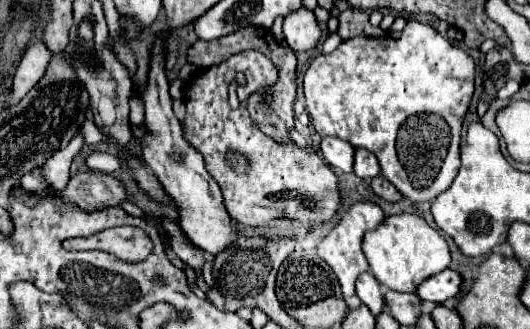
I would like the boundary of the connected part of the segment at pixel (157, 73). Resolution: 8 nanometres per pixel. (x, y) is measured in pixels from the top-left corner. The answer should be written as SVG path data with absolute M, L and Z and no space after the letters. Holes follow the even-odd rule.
M163 34L157 38L157 42L153 46L149 82L147 82L147 90L143 94L145 128L149 130L149 134L141 140L143 142L143 158L145 158L147 166L153 170L153 174L157 176L157 180L161 182L163 190L173 198L173 202L179 210L179 224L181 224L183 232L187 234L187 238L195 246L199 246L215 256L217 252L223 252L225 248L235 244L239 230L235 228L233 218L225 210L223 196L221 196L217 182L207 174L207 170L203 166L203 156L199 152L195 152L195 148L185 142L181 124L171 110L169 82L167 82L165 70L163 70L165 54L161 50L163 48L161 40L163 40ZM181 162L185 162L185 166L181 166Z

